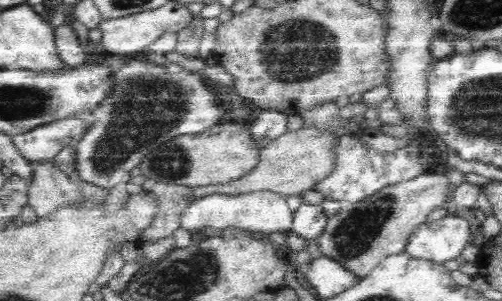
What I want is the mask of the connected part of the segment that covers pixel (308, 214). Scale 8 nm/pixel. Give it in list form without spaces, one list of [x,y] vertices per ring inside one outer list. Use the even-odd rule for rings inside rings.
[[[302,203],[293,212],[291,232],[306,241],[318,239],[327,226],[327,218],[320,205]]]

